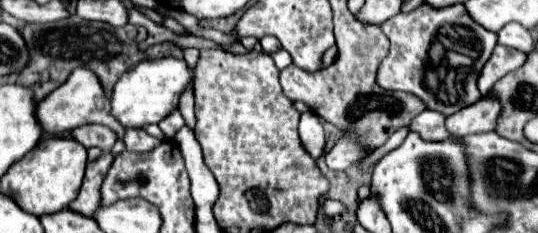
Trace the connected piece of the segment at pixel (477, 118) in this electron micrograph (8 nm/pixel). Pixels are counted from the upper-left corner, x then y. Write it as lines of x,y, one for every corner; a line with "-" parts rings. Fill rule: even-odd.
484,97
478,103
460,109
460,113
450,115
446,119
446,129
452,137
494,131
498,115
500,115
500,103
496,99

